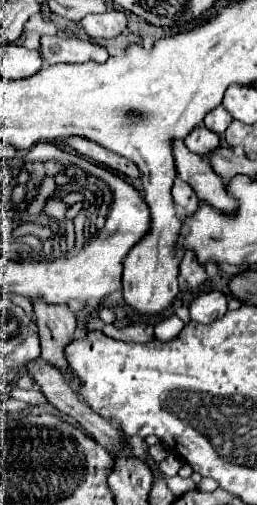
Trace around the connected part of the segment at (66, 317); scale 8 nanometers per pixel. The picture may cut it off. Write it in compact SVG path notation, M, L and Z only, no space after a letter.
M33 301L33 307L41 337L41 357L51 365L57 365L57 369L69 377L69 383L77 391L81 381L73 375L69 363L65 361L65 345L73 341L73 333L77 329L75 315L67 305L47 305L43 301Z

